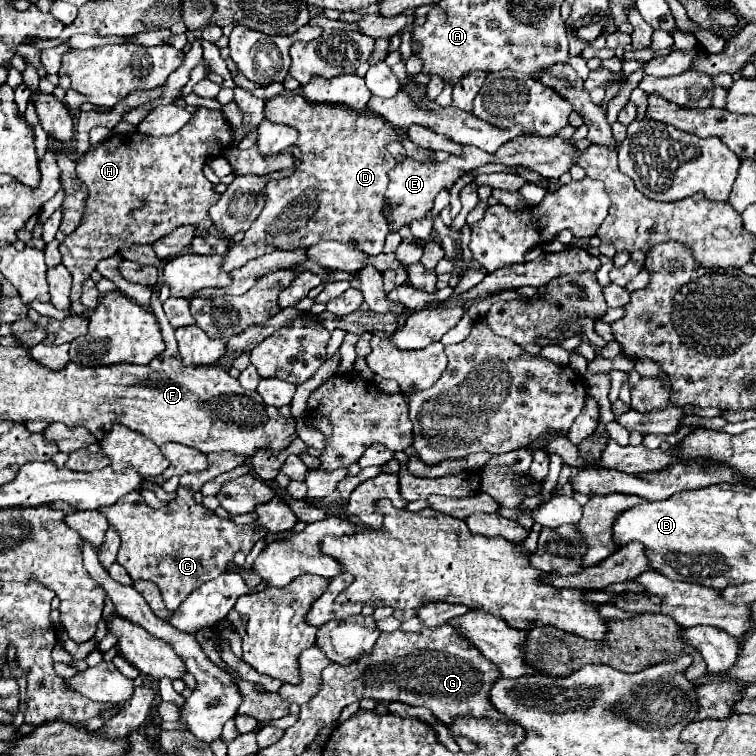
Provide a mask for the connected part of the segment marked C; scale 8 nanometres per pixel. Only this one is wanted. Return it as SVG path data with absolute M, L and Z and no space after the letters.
M213 452L209 456L209 468L183 474L179 496L159 510L153 510L138 492L122 496L113 506L99 508L99 512L109 520L109 526L115 528L121 536L121 566L133 580L143 578L155 582L169 610L177 610L187 594L191 594L207 580L223 574L235 552L241 550L247 554L253 544L267 534L265 530L255 530L253 524L239 526L231 520L217 518L215 512L193 500L193 492L201 490L205 482L213 480L221 472L233 470L243 462L245 456Z

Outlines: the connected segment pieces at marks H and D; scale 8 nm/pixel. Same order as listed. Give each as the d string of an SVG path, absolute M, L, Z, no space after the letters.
M197 106L193 112L193 118L173 136L143 136L141 132L129 132L129 134L113 134L107 140L103 140L99 146L89 146L89 150L81 156L77 162L77 178L87 184L87 208L83 212L83 224L75 228L75 232L67 234L61 242L59 250L63 256L63 264L73 276L73 288L71 288L71 302L79 300L81 286L89 278L89 274L95 270L97 262L113 256L119 248L129 244L153 244L159 240L159 236L167 236L179 226L191 224L195 226L195 232L207 232L211 228L211 218L207 216L209 208L219 200L219 192L215 190L215 184L211 184L205 174L203 166L225 152L225 146L231 146L231 126L223 118L219 110L209 110L203 106Z
M291 92L267 100L265 118L299 130L297 144L303 152L303 158L295 174L281 180L269 180L265 184L263 212L245 232L245 238L241 242L231 244L231 248L223 258L223 272L241 268L247 260L257 258L261 254L269 254L273 250L307 248L321 240L337 240L337 242L357 240L359 248L365 254L381 254L385 236L389 232L387 220L383 220L383 194L387 188L387 172L397 164L397 160L387 152L387 146L399 140L397 130L391 128L381 116L375 116L373 112L351 112L349 108L341 106L313 104L305 100L301 94Z

